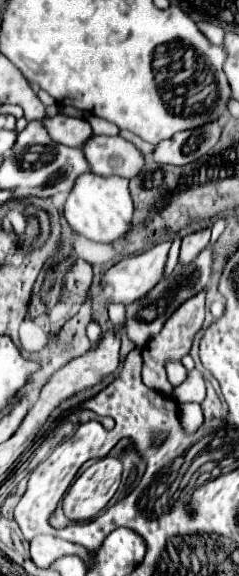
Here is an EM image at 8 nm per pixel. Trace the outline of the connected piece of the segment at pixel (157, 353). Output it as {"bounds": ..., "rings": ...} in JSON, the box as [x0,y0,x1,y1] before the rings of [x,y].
{"bounds":[141,291,205,394],"rings":[[[201,291],[199,295],[191,297],[189,301],[185,301],[169,319],[167,323],[163,325],[161,333],[157,337],[153,337],[147,347],[141,351],[143,355],[143,383],[150,389],[154,389],[165,394],[171,394],[173,392],[172,385],[168,382],[167,374],[165,373],[165,359],[181,359],[183,355],[189,353],[191,349],[191,339],[193,335],[201,329],[203,325],[203,319],[205,319],[205,291]]]}

